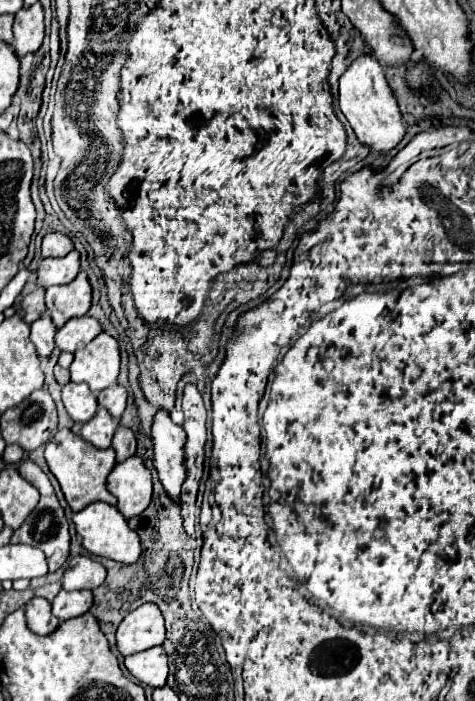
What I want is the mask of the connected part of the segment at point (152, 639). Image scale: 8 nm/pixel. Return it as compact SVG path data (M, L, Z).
M155 603L133 609L117 629L117 649L123 657L161 645L165 639L165 623Z

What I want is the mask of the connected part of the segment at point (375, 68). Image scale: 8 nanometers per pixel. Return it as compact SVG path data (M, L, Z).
M371 53L359 55L359 59L355 59L347 67L347 71L341 75L341 79L339 79L339 105L341 105L343 115L351 123L355 135L359 137L359 141L369 145L373 151L389 151L405 135L397 97L385 79L383 65Z

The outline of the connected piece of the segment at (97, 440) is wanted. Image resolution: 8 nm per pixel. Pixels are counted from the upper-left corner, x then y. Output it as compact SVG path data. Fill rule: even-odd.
M99 409L91 421L83 423L79 435L91 445L95 445L99 449L107 449L111 445L115 429L117 429L117 425L115 425L113 417L107 413L107 409Z

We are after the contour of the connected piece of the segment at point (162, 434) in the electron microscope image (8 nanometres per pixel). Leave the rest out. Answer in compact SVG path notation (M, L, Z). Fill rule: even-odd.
M157 409L153 417L151 439L155 453L153 461L159 481L163 483L167 495L177 501L181 493L181 485L185 481L185 465L183 465L185 431L181 429L181 425L173 423L169 411Z

